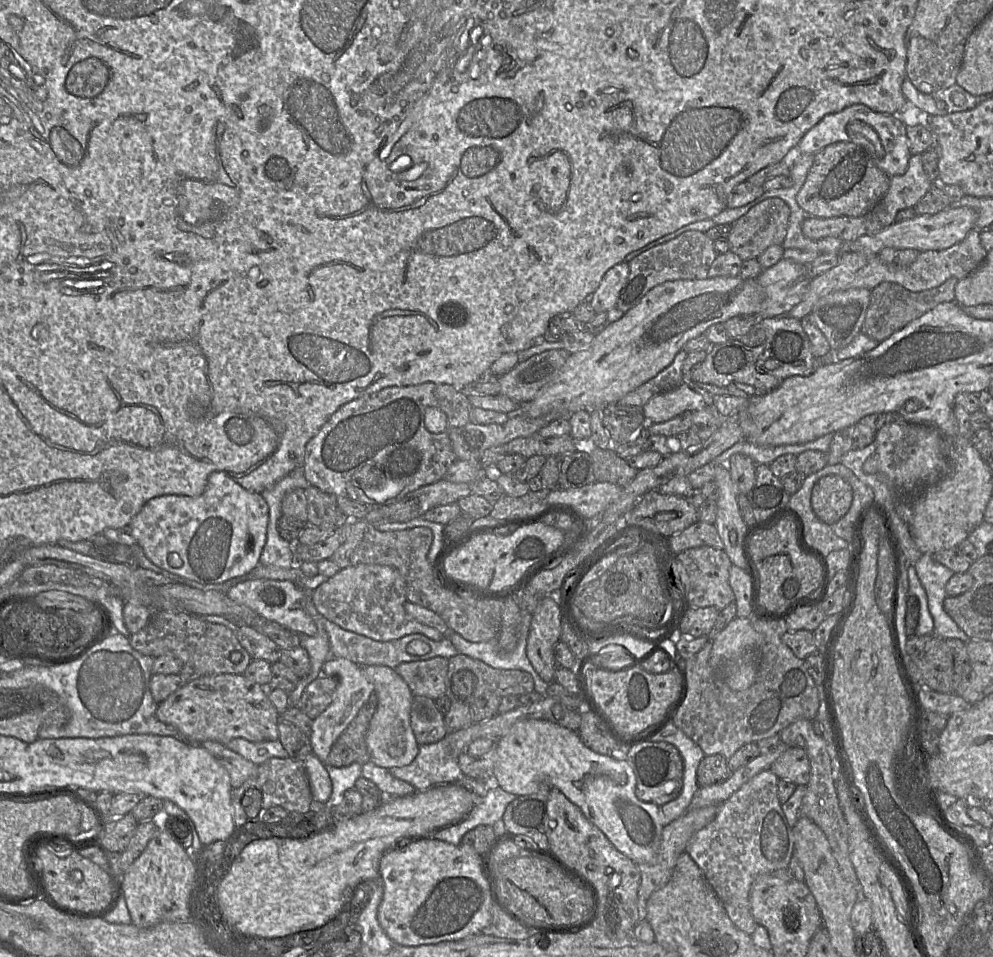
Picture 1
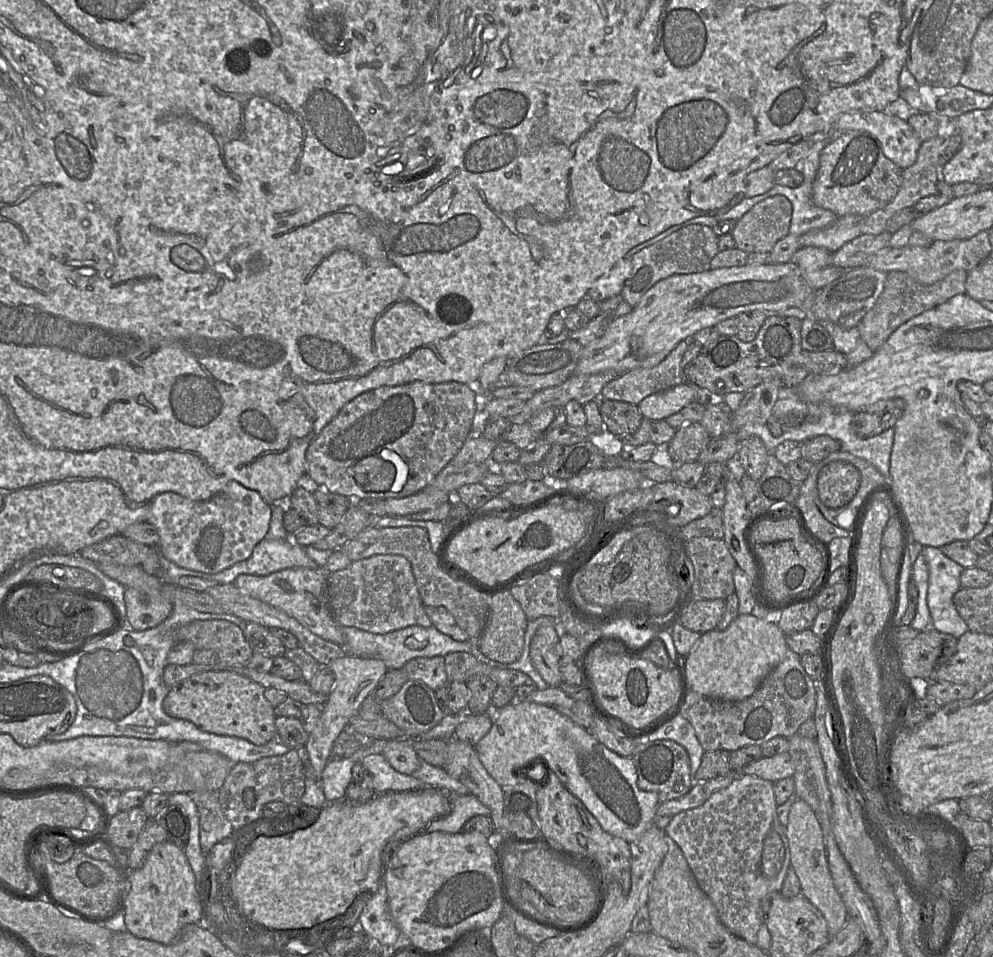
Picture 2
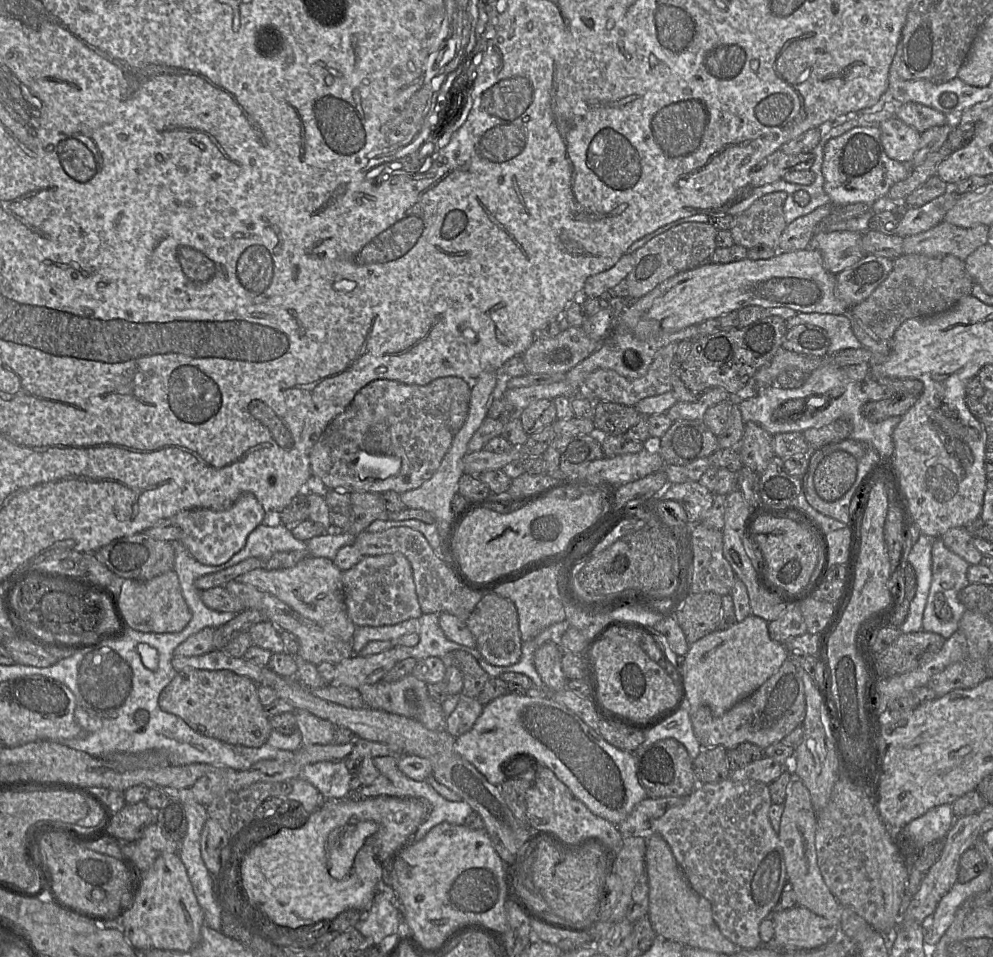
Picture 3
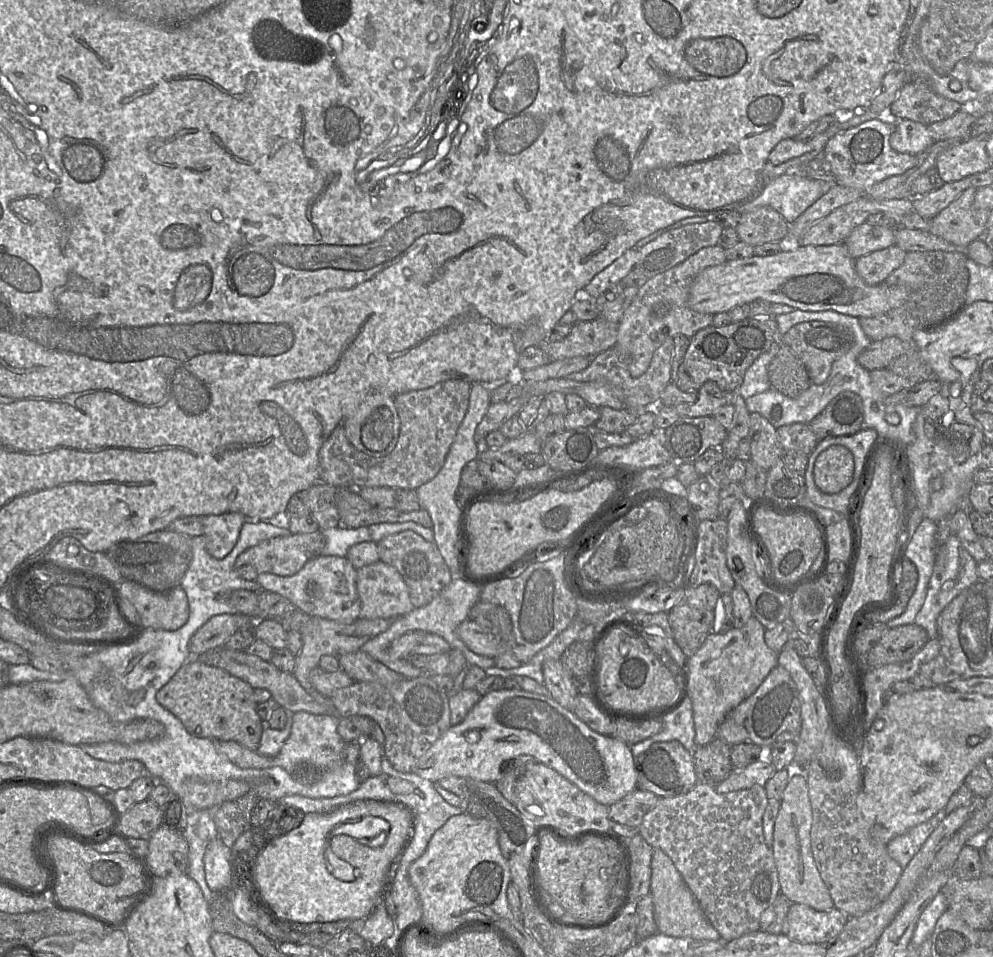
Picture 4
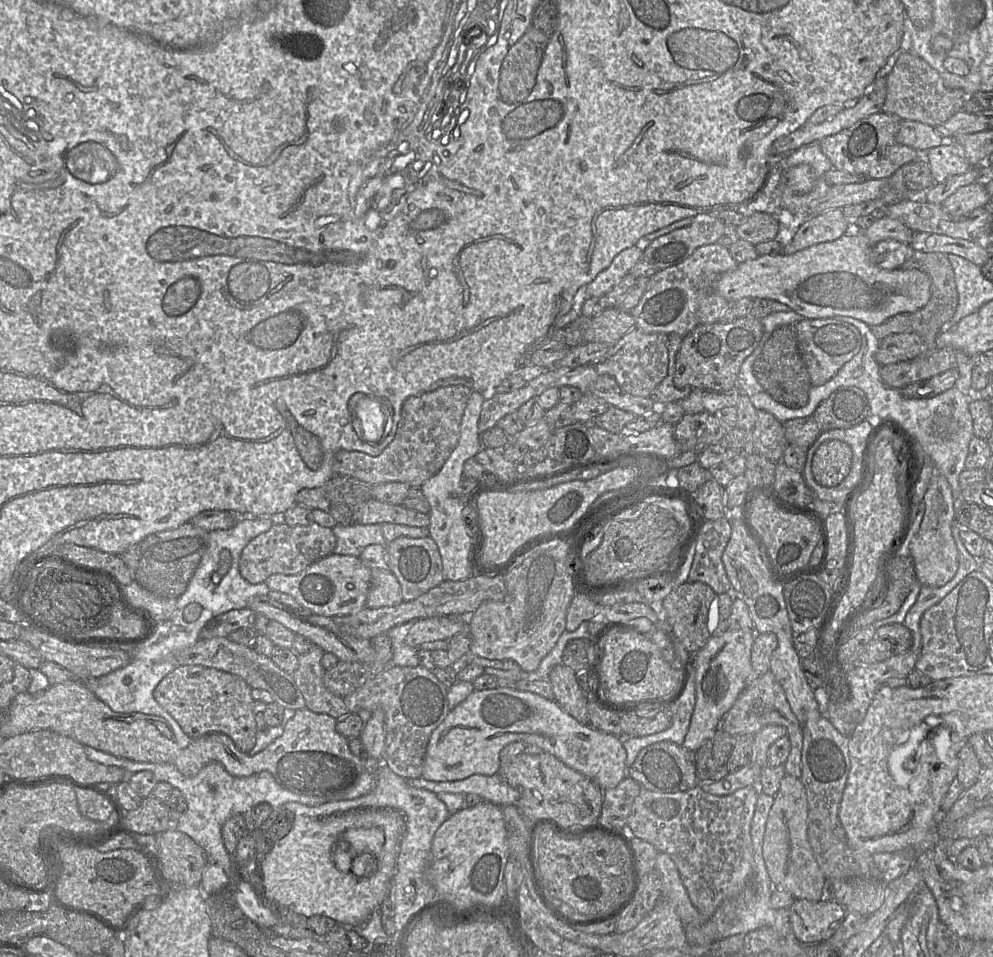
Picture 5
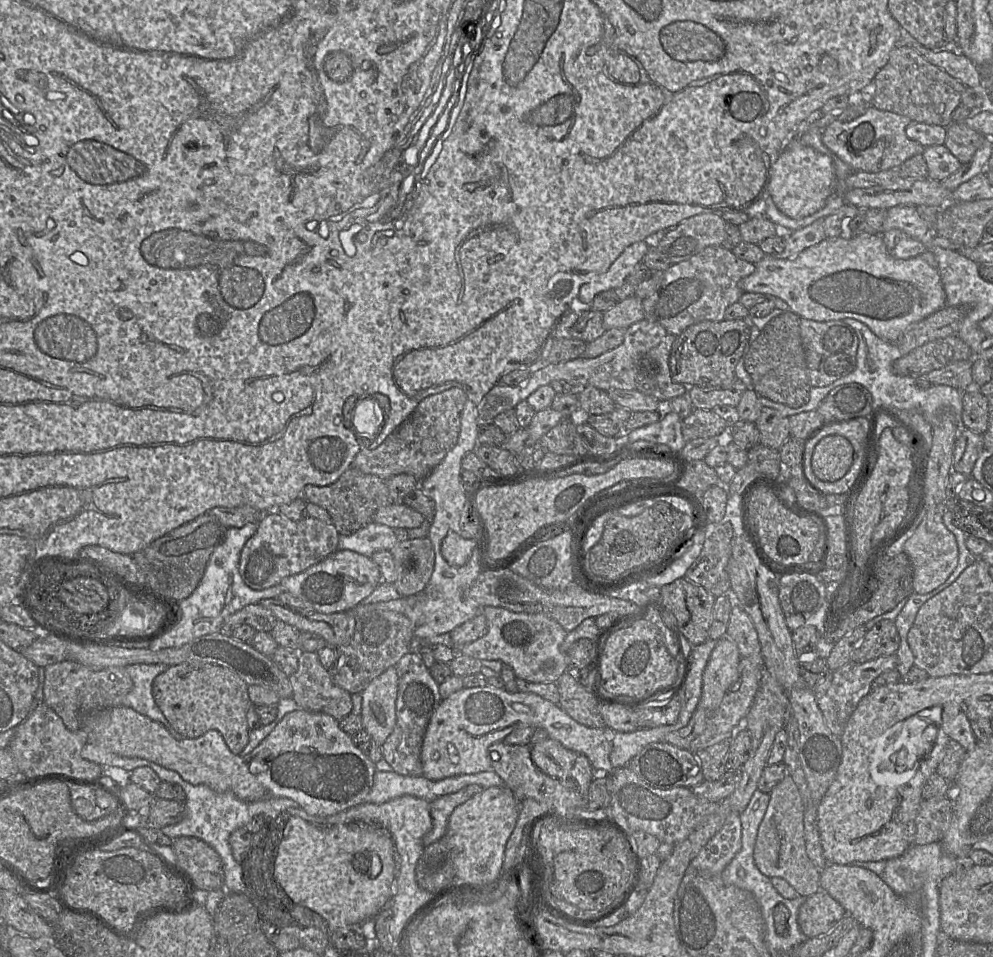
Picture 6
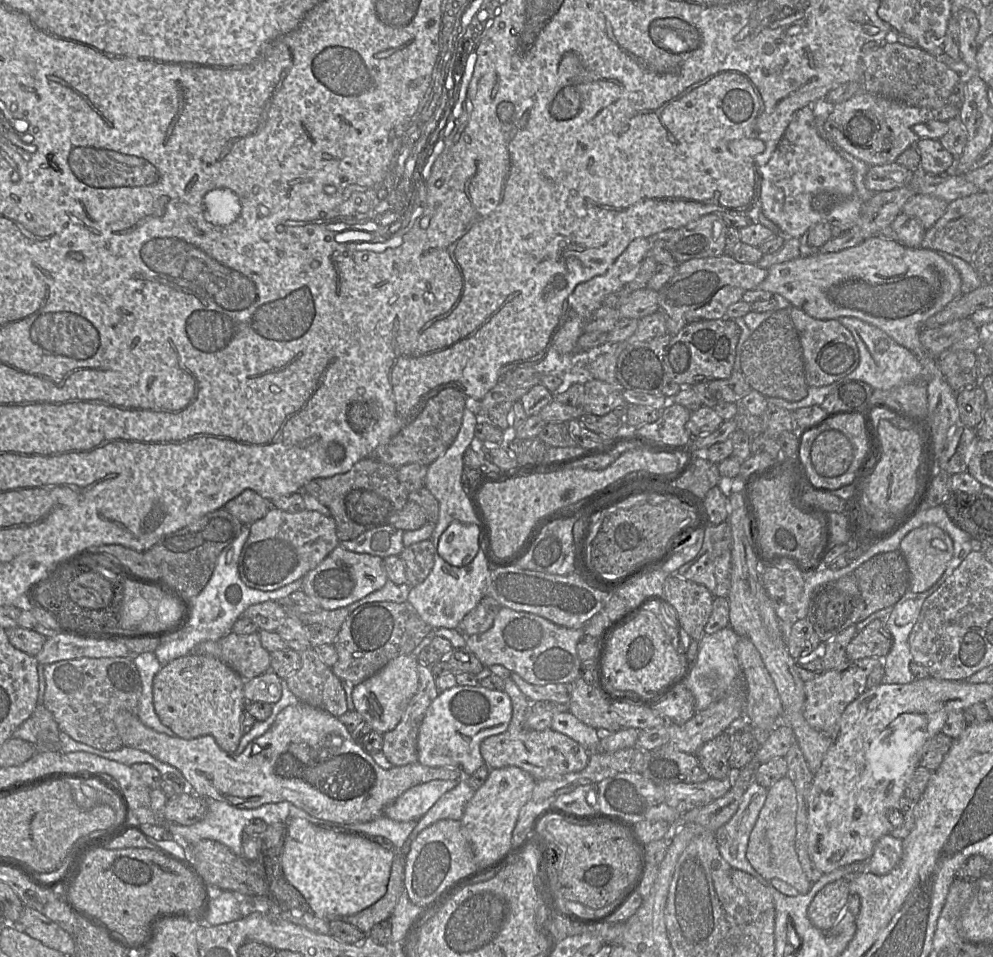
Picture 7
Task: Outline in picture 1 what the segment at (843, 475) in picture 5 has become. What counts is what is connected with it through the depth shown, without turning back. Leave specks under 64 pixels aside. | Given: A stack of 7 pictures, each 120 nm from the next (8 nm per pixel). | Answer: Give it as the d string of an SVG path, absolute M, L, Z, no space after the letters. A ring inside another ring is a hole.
M823 476L813 486L812 510L819 520L828 525L838 522L849 511L852 502L852 487L840 476Z

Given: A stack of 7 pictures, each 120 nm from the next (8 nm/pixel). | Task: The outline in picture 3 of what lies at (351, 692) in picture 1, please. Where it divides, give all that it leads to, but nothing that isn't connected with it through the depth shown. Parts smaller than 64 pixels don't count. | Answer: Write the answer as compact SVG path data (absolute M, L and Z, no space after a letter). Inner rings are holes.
M395 648L370 656L353 654L336 665L334 681L330 685L346 685L355 689L365 684L374 684L398 662Z

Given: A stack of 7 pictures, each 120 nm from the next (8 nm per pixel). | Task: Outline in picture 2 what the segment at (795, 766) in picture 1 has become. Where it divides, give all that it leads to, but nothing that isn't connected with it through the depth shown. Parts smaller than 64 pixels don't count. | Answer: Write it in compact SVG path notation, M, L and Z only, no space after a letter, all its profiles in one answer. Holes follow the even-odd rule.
M789 752L772 757L762 757L756 762L744 766L742 774L756 776L772 783L784 778L793 777L795 765Z

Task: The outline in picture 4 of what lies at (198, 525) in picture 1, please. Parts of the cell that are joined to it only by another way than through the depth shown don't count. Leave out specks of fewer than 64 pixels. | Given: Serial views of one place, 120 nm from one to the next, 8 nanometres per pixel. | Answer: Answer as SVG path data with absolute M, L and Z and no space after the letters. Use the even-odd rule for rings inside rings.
M228 512L221 515L203 516L202 519L206 550L212 557L223 559L237 543L247 517L241 513Z

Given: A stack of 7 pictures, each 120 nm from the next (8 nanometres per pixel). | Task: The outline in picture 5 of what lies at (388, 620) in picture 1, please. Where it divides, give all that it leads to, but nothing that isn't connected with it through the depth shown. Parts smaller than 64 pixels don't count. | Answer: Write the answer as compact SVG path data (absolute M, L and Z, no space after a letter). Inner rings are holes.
M371 569L371 585L366 598L366 607L375 609L395 606L403 600L401 586L388 569Z

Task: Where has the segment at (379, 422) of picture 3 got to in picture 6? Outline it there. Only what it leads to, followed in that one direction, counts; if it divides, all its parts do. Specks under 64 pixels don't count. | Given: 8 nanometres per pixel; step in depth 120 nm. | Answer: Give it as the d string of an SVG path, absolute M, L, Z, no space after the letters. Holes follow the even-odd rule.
M451 387L424 398L382 444L375 449L360 450L351 467L382 479L405 473L422 480L457 443L467 400L468 394L459 387Z

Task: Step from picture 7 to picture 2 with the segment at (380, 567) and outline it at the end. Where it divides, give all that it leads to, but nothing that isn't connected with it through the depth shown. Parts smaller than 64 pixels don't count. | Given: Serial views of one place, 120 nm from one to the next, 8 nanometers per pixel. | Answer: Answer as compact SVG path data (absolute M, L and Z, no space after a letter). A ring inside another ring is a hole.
M293 567L267 576L242 574L236 578L234 584L251 597L281 609L315 635L342 647L345 644L345 637L341 630L343 626L336 622L328 606L327 577L328 573L325 568Z

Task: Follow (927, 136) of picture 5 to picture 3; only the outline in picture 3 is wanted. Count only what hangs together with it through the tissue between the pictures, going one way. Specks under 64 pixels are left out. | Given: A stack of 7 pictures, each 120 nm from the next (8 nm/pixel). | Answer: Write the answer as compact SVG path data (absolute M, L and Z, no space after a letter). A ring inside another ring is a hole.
M897 117L880 122L879 128L886 154L891 159L911 164L921 140L921 133Z

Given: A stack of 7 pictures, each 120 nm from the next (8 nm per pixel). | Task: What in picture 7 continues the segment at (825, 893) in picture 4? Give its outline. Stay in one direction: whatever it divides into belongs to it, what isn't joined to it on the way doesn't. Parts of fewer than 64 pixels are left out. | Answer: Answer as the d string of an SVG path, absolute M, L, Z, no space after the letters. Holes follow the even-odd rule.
M785 776L767 789L765 803L749 837L746 857L752 867L767 881L778 878L794 887L799 894L805 894L812 883L802 869L795 848L796 814L796 790L793 782Z

